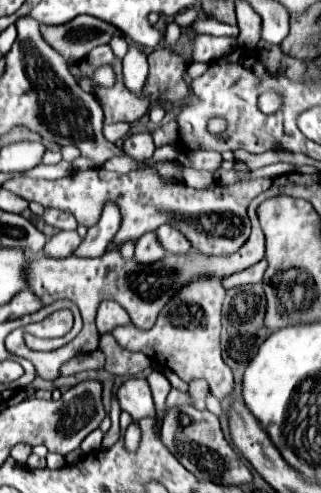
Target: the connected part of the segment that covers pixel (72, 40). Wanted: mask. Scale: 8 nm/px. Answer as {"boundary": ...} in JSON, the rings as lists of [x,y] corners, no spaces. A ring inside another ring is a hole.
{"boundary":[[[77,16],[65,26],[41,26],[41,34],[51,46],[59,46],[57,50],[65,58],[85,58],[95,46],[107,44],[109,36],[121,32],[99,18]]]}

